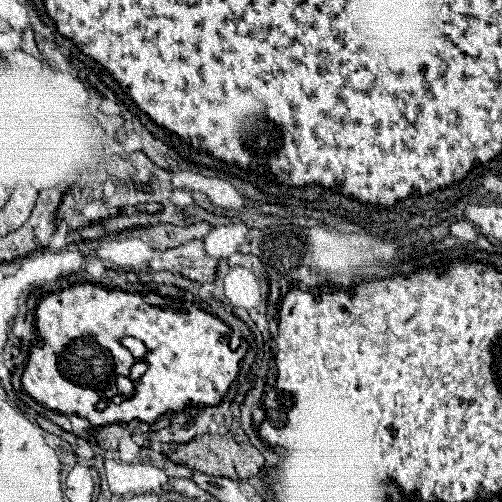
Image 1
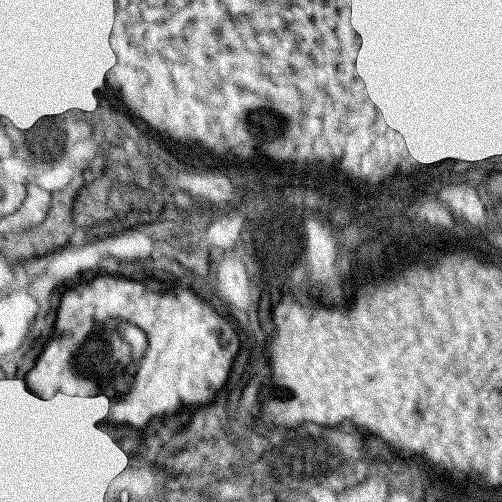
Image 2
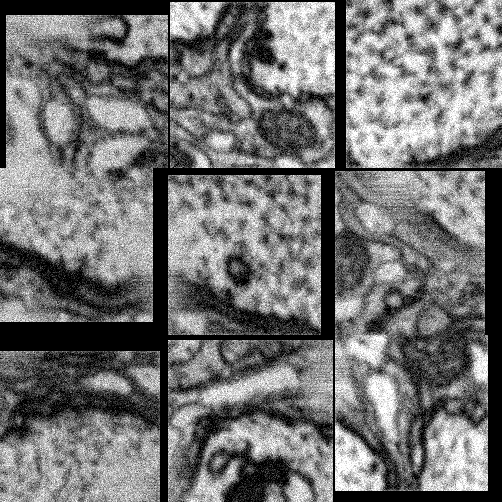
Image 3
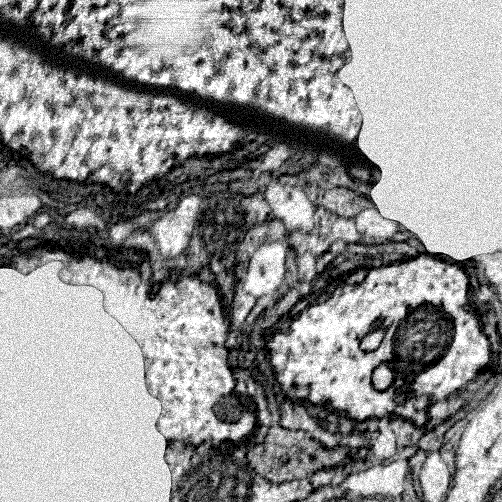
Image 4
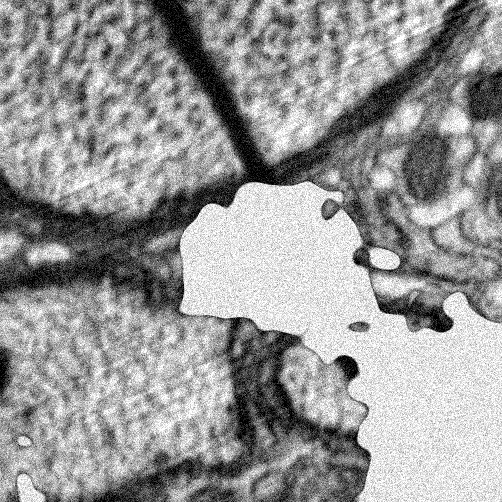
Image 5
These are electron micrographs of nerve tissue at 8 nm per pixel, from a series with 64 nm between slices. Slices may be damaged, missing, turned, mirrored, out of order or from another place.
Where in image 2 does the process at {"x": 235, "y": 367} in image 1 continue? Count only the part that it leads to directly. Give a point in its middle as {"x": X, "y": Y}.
{"x": 185, "y": 358}

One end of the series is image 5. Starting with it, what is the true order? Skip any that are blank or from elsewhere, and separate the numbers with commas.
5, 3, 2, 1, 4

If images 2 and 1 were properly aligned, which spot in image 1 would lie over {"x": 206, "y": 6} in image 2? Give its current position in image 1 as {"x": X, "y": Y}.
{"x": 213, "y": 4}

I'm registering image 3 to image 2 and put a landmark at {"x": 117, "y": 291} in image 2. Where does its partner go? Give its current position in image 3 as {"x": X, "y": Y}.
{"x": 271, "y": 433}

